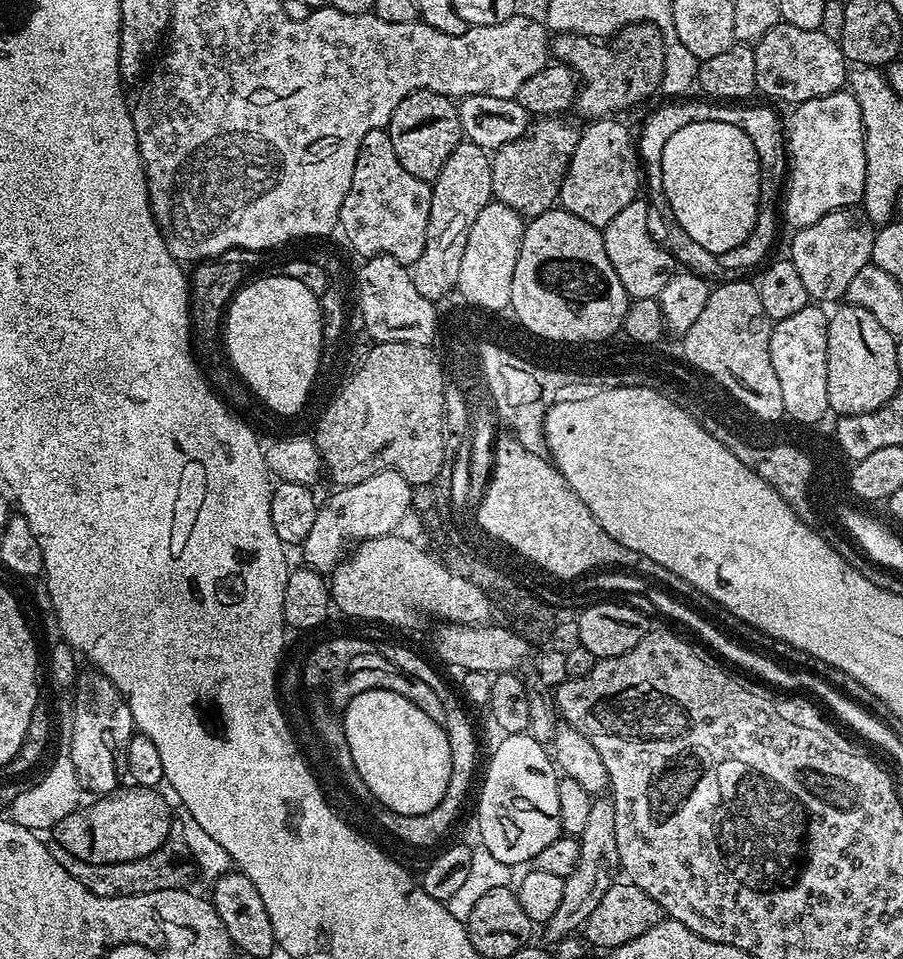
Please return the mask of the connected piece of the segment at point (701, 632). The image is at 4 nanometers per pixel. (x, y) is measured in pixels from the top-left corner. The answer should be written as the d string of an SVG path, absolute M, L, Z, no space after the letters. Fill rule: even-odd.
M657 588L650 594L651 604L664 615L690 626L700 637L698 637L713 653L716 653L725 663L732 665L735 669L758 679L761 683L767 684L783 692L797 692L807 694L814 697L822 704L827 702L828 696L824 696L824 688L828 688L828 692L834 692L839 687L824 677L821 673L812 673L812 670L791 669L787 665L774 662L773 659L766 658L765 655L758 654L757 651L750 650L749 647L744 647L736 640L730 639L724 632L718 630L710 621L701 618L700 615L692 608L686 606L682 602L678 602L673 596L662 588ZM820 684L824 684L824 688L820 688Z

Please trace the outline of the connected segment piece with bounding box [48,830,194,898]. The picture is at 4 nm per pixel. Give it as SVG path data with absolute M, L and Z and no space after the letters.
M174 830L154 850L154 854L146 854L146 858L134 858L130 862L110 862L109 864L95 864L94 862L82 862L82 858L74 858L70 850L62 850L54 842L48 844L50 854L54 854L54 859L66 874L78 878L90 894L98 894L106 898L115 896L137 896L138 894L154 894L154 890L178 890L187 889L188 884L194 875L194 863L190 852L190 847L186 846L186 840L180 830Z

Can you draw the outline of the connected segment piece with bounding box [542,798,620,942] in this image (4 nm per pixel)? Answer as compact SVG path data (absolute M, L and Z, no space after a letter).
M610 798L593 799L590 806L590 823L578 838L580 861L572 873L564 877L562 903L554 913L554 918L550 918L547 924L543 925L542 932L546 939L559 942L579 933L590 918L590 914L594 914L594 909L602 903L606 890L610 890L615 877L612 875L620 868L618 834L614 834L615 825L616 803Z

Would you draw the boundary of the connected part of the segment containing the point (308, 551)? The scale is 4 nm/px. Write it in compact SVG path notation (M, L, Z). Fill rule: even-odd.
M387 470L374 474L357 485L341 487L328 501L321 503L317 510L317 518L302 545L303 563L315 568L321 574L328 574L335 569L342 559L344 547L349 536L352 542L373 540L379 536L391 536L404 520L404 515L412 508L412 489L402 474Z

